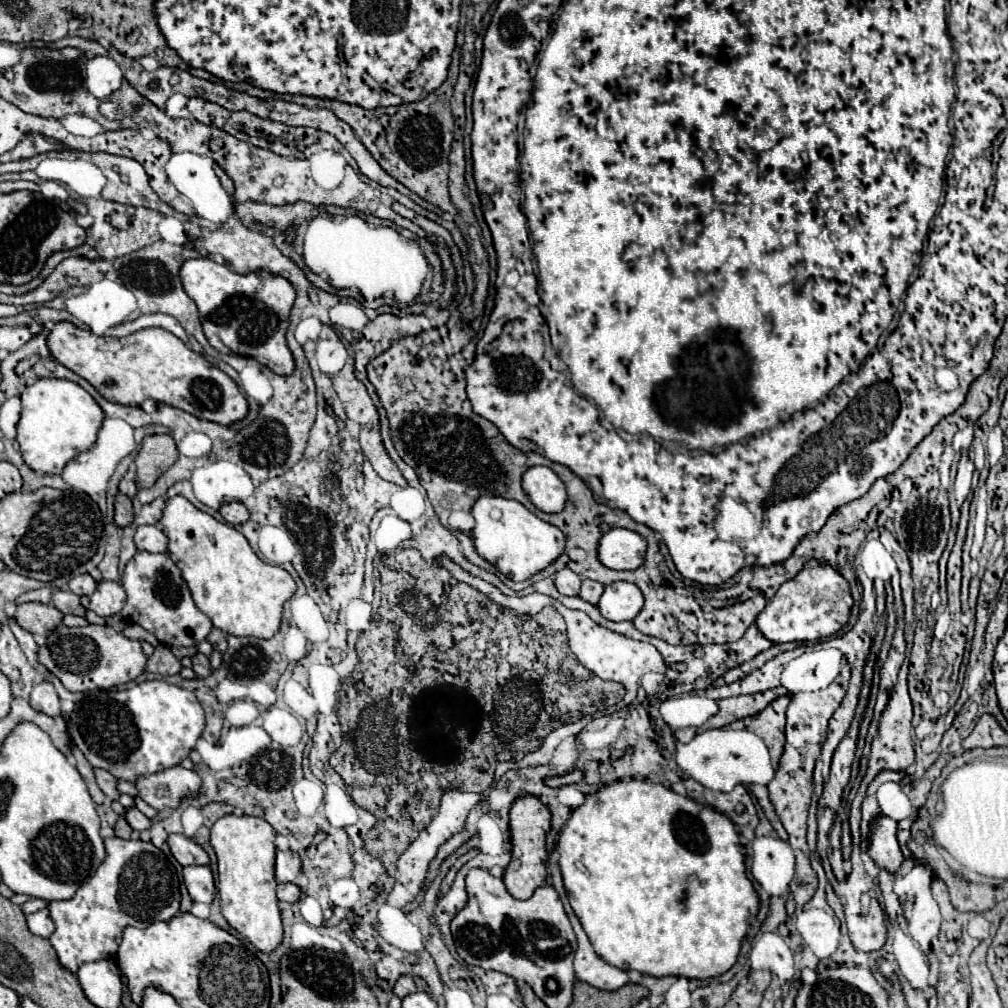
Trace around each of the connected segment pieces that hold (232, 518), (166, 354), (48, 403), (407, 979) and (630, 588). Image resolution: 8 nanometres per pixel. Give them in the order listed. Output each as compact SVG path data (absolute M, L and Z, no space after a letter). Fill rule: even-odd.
M241 502L223 504L223 506L219 508L219 512L221 512L221 516L223 516L229 524L233 524L233 526L239 526L239 524L243 524L243 522L249 520L249 510L247 510Z
M57 322L47 338L47 346L57 362L61 362L69 370L89 380L101 396L117 404L137 406L146 399L153 399L157 403L175 406L189 414L195 414L201 420L217 422L223 426L243 420L249 412L249 404L241 394L239 386L223 370L209 364L201 354L193 352L185 342L181 342L175 334L163 328L145 328L125 338L109 338L109 336L95 336L89 330L77 328L73 322Z
M39 378L35 384L25 388L21 400L23 412L17 424L17 442L23 460L33 470L61 474L69 460L87 452L95 444L105 414L93 396L79 384L63 378Z
M401 976L397 982L395 982L395 994L399 998L405 998L407 994L413 994L417 988L415 988L415 982L411 976Z
M613 582L605 586L605 592L597 606L607 620L633 620L643 608L643 594L631 582Z

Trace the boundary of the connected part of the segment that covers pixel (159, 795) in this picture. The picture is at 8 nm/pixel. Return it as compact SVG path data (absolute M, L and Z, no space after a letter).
M173 766L153 776L143 776L135 786L139 788L139 796L155 810L175 810L183 798L199 794L201 778L195 770Z

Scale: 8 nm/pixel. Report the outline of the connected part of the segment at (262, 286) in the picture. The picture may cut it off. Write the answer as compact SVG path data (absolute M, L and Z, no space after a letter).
M195 258L195 260L187 260L181 266L181 282L185 284L185 292L189 294L189 298L195 300L195 304L199 308L203 332L215 350L219 350L223 354L251 356L257 362L261 362L263 366L267 366L273 372L283 374L283 376L289 376L293 372L293 368L295 368L293 354L285 342L285 332L289 326L289 312L295 302L295 288L291 286L289 280L285 280L283 276L271 274L271 272L265 276L259 272L245 276L245 274L231 272L227 264L217 264L211 258Z

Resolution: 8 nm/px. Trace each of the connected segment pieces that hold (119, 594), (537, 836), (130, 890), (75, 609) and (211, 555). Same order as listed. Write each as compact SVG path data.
M99 582L95 592L89 596L89 610L99 616L113 616L119 614L125 606L125 590L117 582Z
M521 796L511 806L511 862L505 870L505 886L509 894L517 900L527 900L533 896L533 892L539 886L545 886L547 878L547 848L545 848L545 836L551 830L551 812L549 808L537 798L537 796Z
M115 836L105 838L105 848L107 858L93 878L73 898L53 900L49 904L55 922L55 932L49 936L49 942L57 952L59 964L73 974L85 962L113 958L127 926L147 928L159 920L169 922L179 914L179 880L171 876L167 856L159 848L151 842L121 840Z
M57 590L53 594L53 604L57 610L61 610L63 614L75 614L75 616L85 616L85 608L79 602L79 596L69 592L69 590Z
M183 496L167 500L161 526L169 536L167 552L181 568L193 602L211 618L215 628L233 636L253 638L273 638L279 632L283 604L297 590L297 584L287 570L259 560L247 538L237 528L217 522Z

